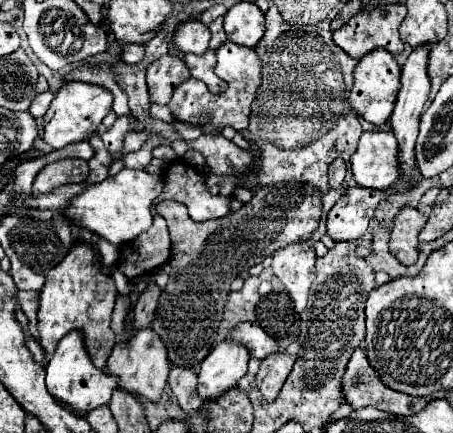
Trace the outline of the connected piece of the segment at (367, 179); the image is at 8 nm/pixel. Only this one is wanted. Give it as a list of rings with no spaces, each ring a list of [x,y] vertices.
[[[363,132],[357,152],[351,156],[353,178],[363,188],[385,190],[399,180],[399,162],[397,162],[397,140],[393,132]]]

